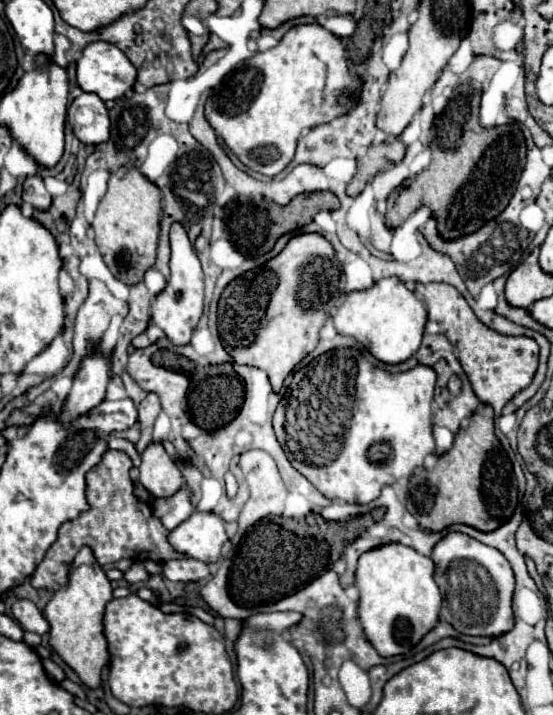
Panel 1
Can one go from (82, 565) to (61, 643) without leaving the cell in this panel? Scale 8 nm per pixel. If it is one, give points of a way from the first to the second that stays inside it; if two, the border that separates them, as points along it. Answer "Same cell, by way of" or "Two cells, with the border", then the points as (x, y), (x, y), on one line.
Same cell, by way of (84, 604)

